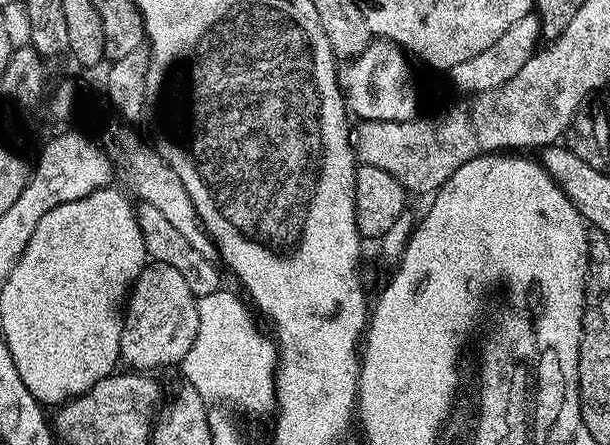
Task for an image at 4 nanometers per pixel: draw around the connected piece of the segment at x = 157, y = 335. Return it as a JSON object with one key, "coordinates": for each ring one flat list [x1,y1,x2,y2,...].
{"coordinates":[[157,262,147,263,134,281,124,304,119,353,134,370,154,370,165,364,181,365,192,350,200,326,198,301,188,290,188,282,175,268]]}

